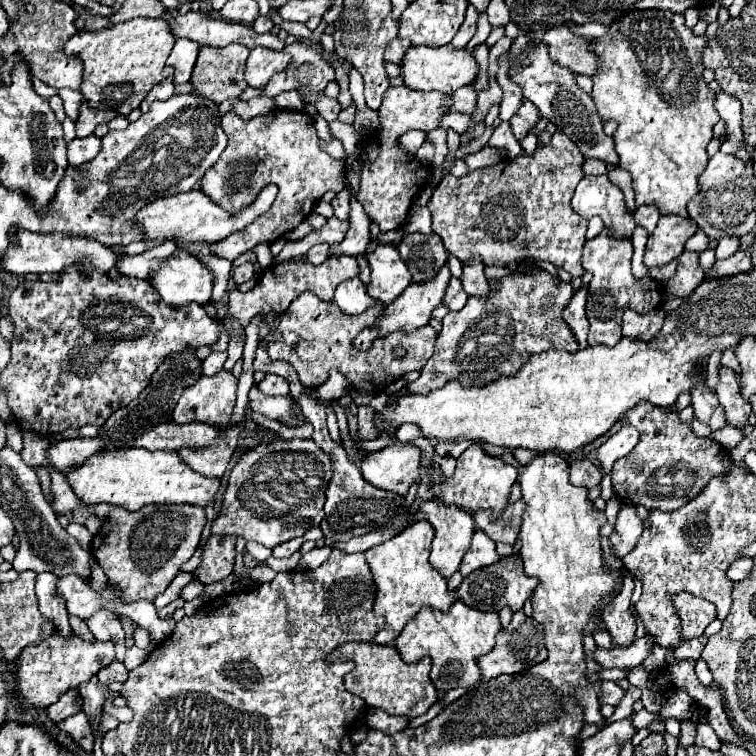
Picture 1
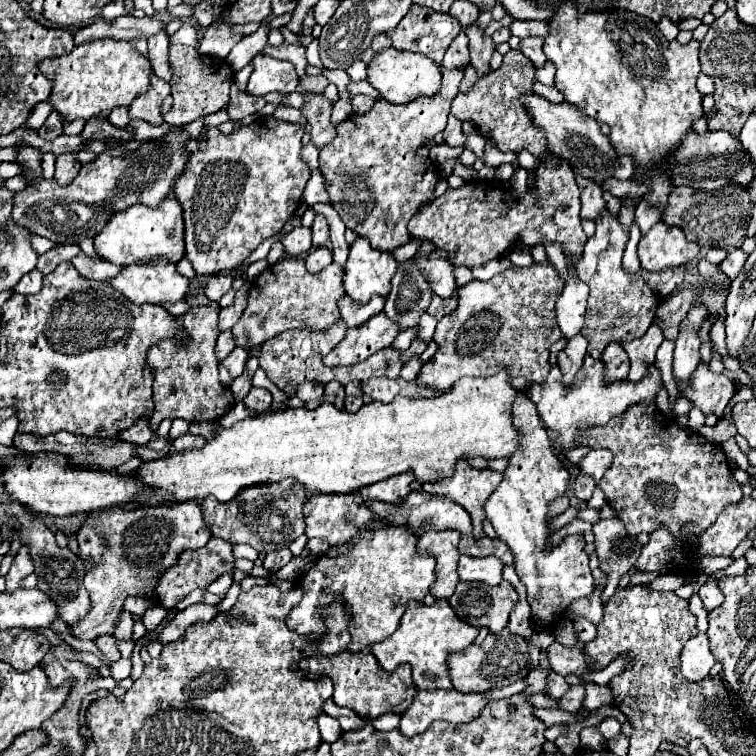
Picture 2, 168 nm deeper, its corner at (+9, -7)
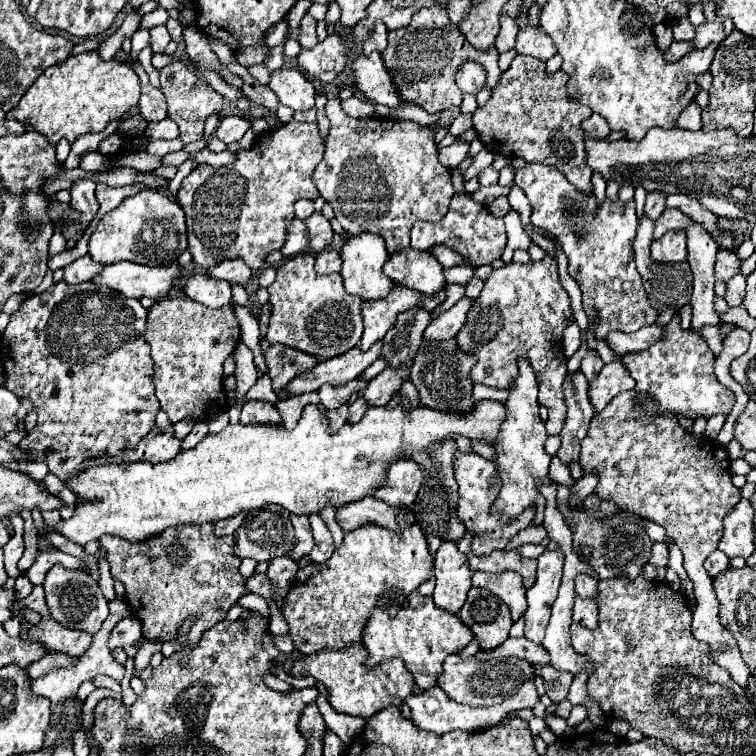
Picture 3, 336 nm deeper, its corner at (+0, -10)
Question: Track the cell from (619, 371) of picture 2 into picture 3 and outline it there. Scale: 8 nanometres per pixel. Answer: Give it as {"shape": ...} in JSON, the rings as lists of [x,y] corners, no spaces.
{"shape":[[[619,360],[605,364],[603,370],[595,376],[595,380],[589,382],[589,400],[595,408],[595,414],[599,414],[617,394],[633,388],[635,382]]]}

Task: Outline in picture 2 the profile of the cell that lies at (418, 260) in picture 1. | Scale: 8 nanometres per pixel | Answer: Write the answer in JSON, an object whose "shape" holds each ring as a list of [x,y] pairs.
{"shape":[[[414,259],[404,261],[392,279],[392,291],[386,297],[384,313],[388,313],[392,321],[396,321],[402,329],[406,329],[418,325],[430,301],[432,287],[428,285],[424,273],[416,269]]]}

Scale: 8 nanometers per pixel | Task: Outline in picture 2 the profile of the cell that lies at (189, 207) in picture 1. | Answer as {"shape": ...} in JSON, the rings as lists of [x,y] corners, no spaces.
{"shape":[[[166,197],[160,207],[150,209],[142,203],[128,207],[126,211],[114,215],[108,225],[94,237],[98,253],[116,265],[132,263],[154,263],[156,259],[168,259],[178,263],[186,253],[184,243],[184,209],[176,197]]]}

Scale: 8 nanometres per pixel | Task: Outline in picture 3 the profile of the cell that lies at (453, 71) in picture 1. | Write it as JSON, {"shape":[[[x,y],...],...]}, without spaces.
{"shape":[[[371,52],[369,56],[359,56],[351,64],[353,84],[367,96],[367,100],[375,104],[385,104],[389,108],[401,106],[401,98],[391,82],[389,72],[385,70],[383,58],[379,52]]]}

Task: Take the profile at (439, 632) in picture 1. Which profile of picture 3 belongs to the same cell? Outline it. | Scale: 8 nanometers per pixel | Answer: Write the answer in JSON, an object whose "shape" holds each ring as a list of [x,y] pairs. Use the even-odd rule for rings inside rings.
{"shape":[[[385,592],[385,596],[377,600],[375,612],[369,614],[363,634],[363,646],[369,652],[369,666],[375,666],[385,658],[401,658],[421,690],[437,686],[437,676],[443,672],[443,660],[449,654],[455,654],[457,650],[465,648],[471,640],[473,632],[459,620],[457,614],[443,612],[433,604],[431,598],[421,596],[419,592],[411,592],[395,606],[393,592]],[[393,610],[397,610],[395,616]]]}

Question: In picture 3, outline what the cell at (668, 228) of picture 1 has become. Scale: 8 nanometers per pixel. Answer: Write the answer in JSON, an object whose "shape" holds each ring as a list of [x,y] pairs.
{"shape":[[[671,230],[651,244],[651,258],[655,262],[683,262],[687,260],[687,238],[683,230]]]}

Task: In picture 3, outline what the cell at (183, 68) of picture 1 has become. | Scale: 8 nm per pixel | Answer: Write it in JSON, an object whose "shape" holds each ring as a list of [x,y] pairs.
{"shape":[[[159,24],[159,26],[151,28],[149,34],[151,34],[151,48],[153,48],[155,54],[157,54],[157,52],[163,52],[165,46],[171,42],[171,36],[169,36],[165,24]]]}

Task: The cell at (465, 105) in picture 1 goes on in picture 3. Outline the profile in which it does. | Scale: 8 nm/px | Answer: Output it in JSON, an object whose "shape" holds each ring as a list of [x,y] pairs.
{"shape":[[[517,56],[507,72],[503,72],[499,84],[495,86],[491,100],[483,106],[477,108],[473,114],[473,128],[477,132],[477,138],[487,144],[485,148],[491,150],[493,154],[501,156],[519,156],[527,164],[529,162],[541,162],[541,164],[553,164],[557,166],[567,180],[577,188],[577,190],[591,190],[591,174],[593,170],[589,164],[585,164],[585,142],[581,140],[581,122],[589,118],[593,112],[585,108],[583,104],[577,104],[577,100],[567,96],[567,76],[565,72],[555,72],[547,74],[545,62],[531,58],[531,56]]]}

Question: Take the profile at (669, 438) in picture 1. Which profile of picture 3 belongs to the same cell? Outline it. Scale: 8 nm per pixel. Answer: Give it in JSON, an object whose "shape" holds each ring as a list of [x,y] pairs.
{"shape":[[[635,390],[621,392],[591,420],[589,432],[581,442],[579,464],[583,474],[597,472],[599,484],[595,494],[601,500],[609,500],[621,510],[639,514],[663,526],[669,538],[681,548],[683,566],[693,582],[697,598],[693,636],[709,644],[713,660],[725,668],[739,686],[747,688],[749,668],[739,654],[733,634],[719,624],[713,580],[703,568],[707,552],[717,550],[723,534],[723,518],[741,500],[739,490],[731,482],[727,450],[707,436],[685,432],[673,414],[647,416],[633,404],[633,394]]]}

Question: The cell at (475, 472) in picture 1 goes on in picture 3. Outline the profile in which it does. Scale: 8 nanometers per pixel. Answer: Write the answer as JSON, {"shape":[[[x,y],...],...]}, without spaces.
{"shape":[[[455,452],[453,456],[453,466],[455,466],[455,480],[459,484],[459,508],[457,508],[457,514],[459,518],[465,522],[467,530],[473,534],[473,554],[477,556],[487,556],[491,554],[493,550],[503,550],[505,544],[521,530],[525,530],[529,524],[532,524],[536,506],[532,506],[526,509],[517,520],[505,520],[505,516],[497,516],[497,514],[491,514],[491,502],[497,498],[499,494],[499,480],[495,478],[497,472],[495,472],[495,464],[491,460],[485,460],[483,456],[479,454],[465,454],[465,452]]]}

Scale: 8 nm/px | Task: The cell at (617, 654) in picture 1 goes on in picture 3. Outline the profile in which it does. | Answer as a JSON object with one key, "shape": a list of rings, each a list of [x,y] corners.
{"shape":[[[507,638],[505,644],[497,646],[495,650],[479,650],[475,660],[501,660],[501,658],[519,658],[531,664],[549,664],[549,652],[543,646],[529,642],[527,638]]]}

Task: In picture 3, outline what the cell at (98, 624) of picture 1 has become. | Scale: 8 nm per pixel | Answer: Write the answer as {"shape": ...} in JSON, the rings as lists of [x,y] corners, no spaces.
{"shape":[[[53,566],[53,570],[45,578],[43,588],[49,614],[65,628],[97,634],[103,620],[109,616],[107,600],[103,598],[97,582],[83,570],[65,570],[63,566]]]}

